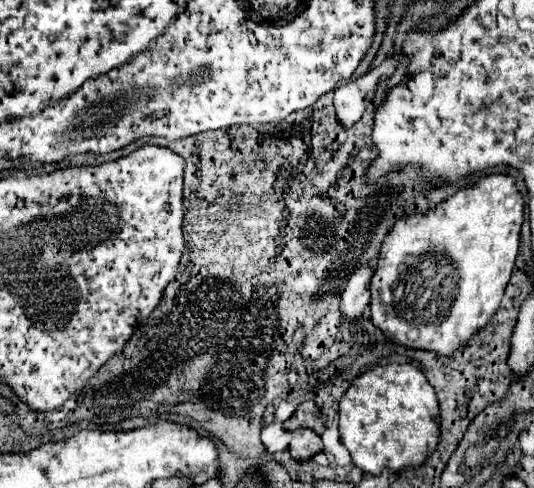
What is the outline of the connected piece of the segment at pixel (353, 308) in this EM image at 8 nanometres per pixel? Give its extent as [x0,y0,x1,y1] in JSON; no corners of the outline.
[341,264,375,320]

